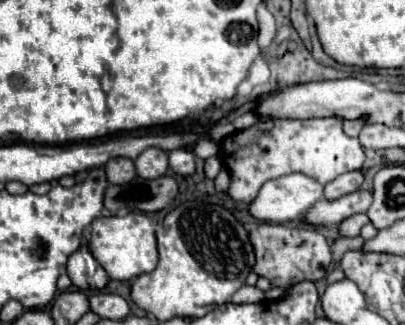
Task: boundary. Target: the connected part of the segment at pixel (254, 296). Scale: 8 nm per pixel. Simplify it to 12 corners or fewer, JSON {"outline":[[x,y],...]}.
{"outline":[[243,286],[235,292],[235,304],[265,300],[257,286]]}

